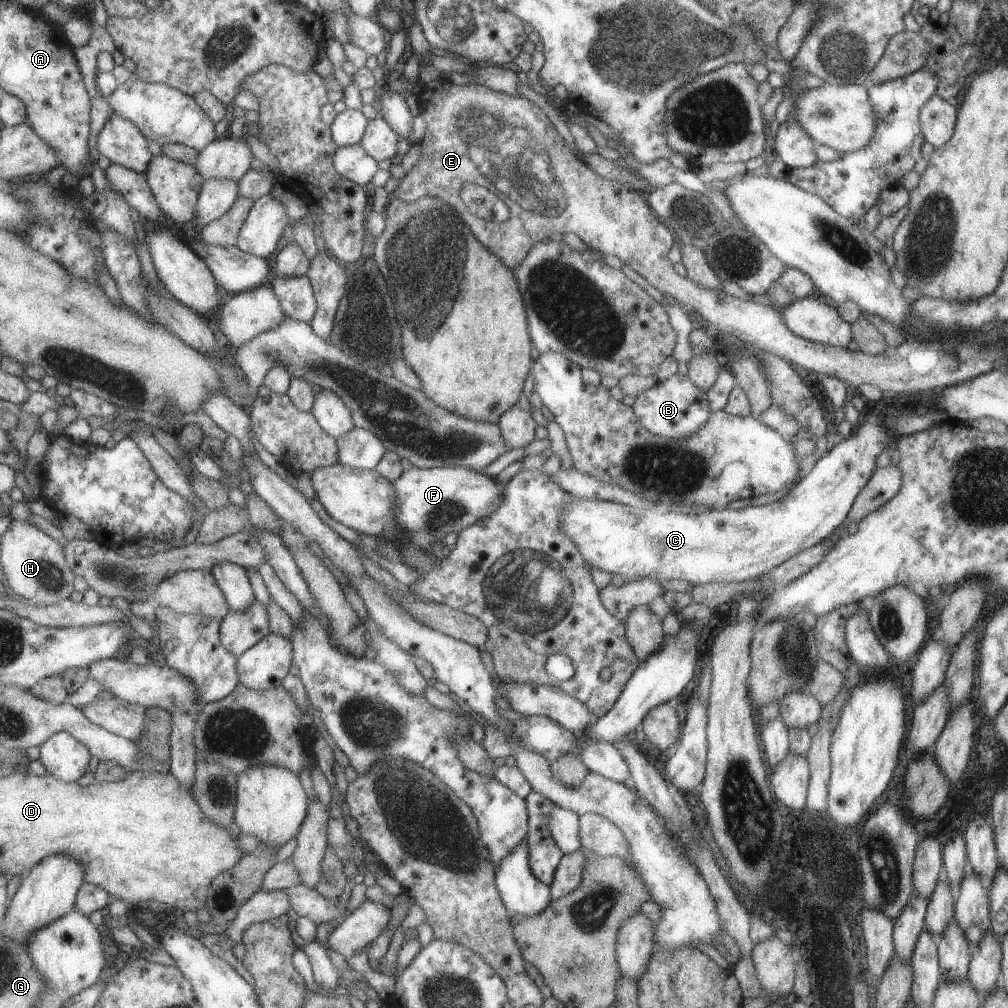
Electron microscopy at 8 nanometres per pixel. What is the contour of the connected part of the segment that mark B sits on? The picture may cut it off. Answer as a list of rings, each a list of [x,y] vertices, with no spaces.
[[[679,373],[641,391],[631,408],[641,426],[666,439],[680,439],[694,433],[707,420],[711,411],[705,393],[690,381],[688,375]]]

